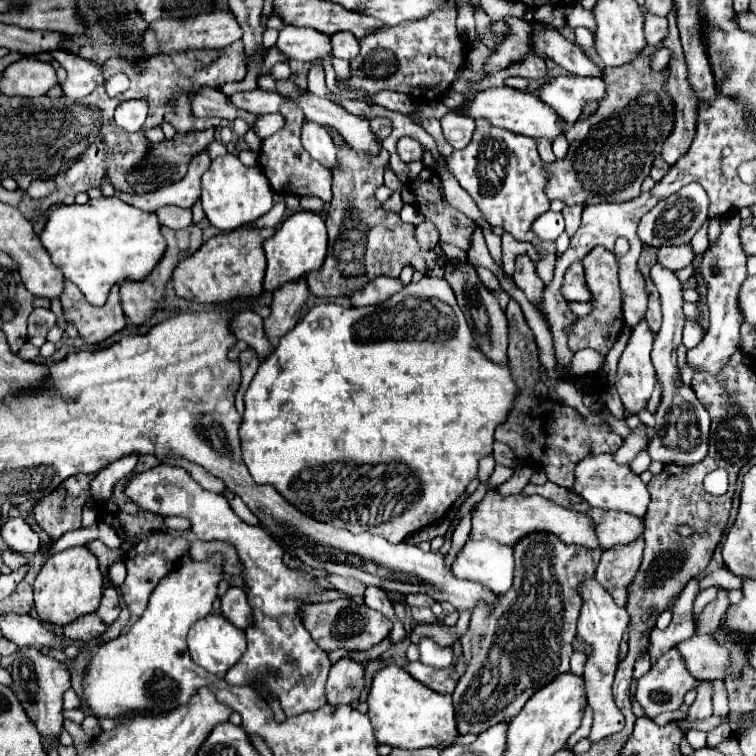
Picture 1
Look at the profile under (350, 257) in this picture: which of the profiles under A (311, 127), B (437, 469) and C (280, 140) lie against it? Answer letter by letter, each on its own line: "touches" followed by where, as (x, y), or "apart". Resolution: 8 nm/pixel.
A: touches (336, 155)
B: touches (433, 276)
C: touches (331, 187)

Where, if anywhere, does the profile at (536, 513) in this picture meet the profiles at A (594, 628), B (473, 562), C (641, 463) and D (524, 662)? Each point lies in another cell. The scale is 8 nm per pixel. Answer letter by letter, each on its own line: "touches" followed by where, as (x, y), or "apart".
A: apart
B: touches (493, 539)
C: apart
D: touches (557, 539)

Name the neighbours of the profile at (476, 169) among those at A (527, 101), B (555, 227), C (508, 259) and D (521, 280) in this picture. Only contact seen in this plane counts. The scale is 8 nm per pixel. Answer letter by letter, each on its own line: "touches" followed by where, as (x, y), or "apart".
A: touches (505, 128)
B: touches (534, 231)
C: touches (525, 241)
D: touches (538, 275)

